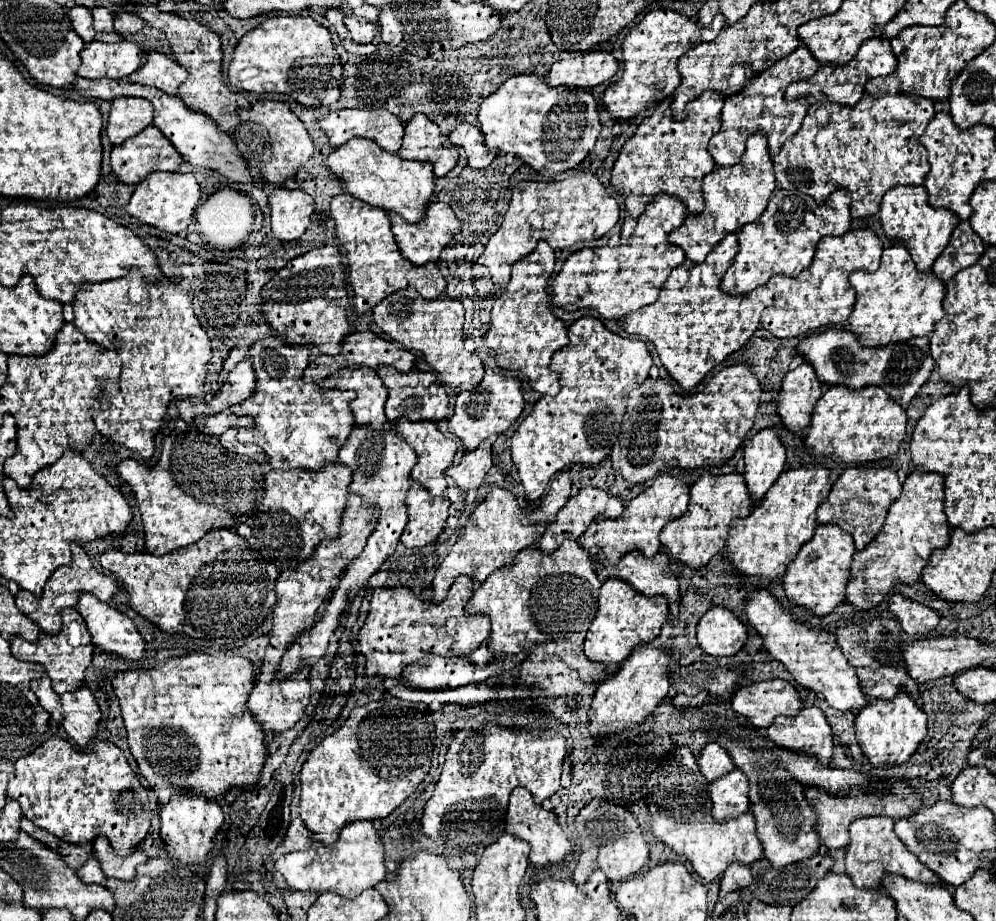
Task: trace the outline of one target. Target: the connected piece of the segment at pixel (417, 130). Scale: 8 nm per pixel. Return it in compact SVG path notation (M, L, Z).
M416 114L406 122L404 142L398 152L404 160L420 160L420 162L432 162L436 176L446 176L458 162L458 146L444 146L440 142L440 128L432 120L428 120L424 114Z

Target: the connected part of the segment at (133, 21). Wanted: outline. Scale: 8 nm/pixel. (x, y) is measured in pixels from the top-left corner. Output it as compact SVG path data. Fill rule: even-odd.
M116 12L114 14L114 32L118 34L134 34L138 30L142 30L146 22L142 18L138 18L136 14L128 14L128 12Z

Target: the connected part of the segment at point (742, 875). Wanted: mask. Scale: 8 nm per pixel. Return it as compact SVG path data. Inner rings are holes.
M730 864L720 880L720 898L724 898L728 892L746 888L752 884L752 868L746 864Z

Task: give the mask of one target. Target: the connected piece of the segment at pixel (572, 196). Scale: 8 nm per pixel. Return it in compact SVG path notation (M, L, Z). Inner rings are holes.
M576 172L570 178L558 182L522 180L512 190L510 208L500 230L488 240L482 260L478 262L488 266L492 280L498 284L498 288L504 288L510 280L512 264L528 256L536 248L538 240L546 240L554 250L562 250L580 240L604 236L616 226L618 218L620 206L616 198L606 192L606 186L596 178L594 172Z

